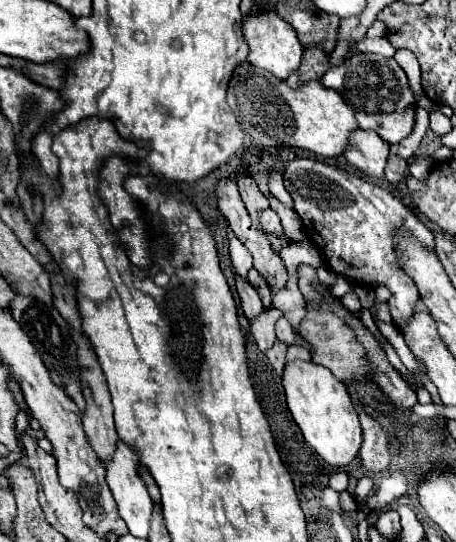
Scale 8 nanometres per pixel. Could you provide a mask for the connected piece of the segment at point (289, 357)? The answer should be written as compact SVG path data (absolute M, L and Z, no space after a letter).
M294 344L287 346L286 361L292 362L296 360L311 361L311 354L306 348Z

